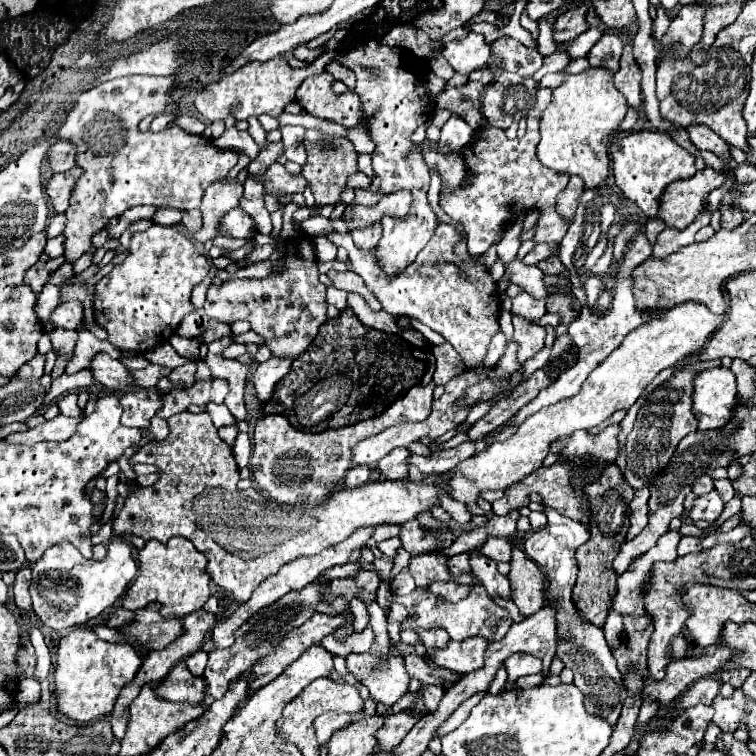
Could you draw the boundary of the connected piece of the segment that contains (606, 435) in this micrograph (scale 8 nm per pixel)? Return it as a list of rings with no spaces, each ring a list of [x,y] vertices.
[[[620,424],[608,426],[604,432],[592,436],[586,430],[578,430],[570,438],[562,438],[550,446],[550,452],[564,458],[574,456],[592,456],[594,460],[614,462],[618,456],[618,432]]]

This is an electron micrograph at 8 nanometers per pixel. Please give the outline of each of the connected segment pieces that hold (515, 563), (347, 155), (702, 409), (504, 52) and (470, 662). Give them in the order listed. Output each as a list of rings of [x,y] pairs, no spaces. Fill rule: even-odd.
[[[518,548],[512,552],[510,568],[510,600],[522,616],[532,616],[546,604],[546,576],[542,576],[538,566]]]
[[[306,130],[304,136],[304,144],[306,144],[306,164],[302,166],[306,178],[310,178],[310,188],[316,200],[313,208],[324,206],[324,204],[336,204],[340,198],[340,192],[346,188],[346,178],[354,172],[358,172],[356,166],[356,150],[352,146],[350,140],[346,138],[332,138],[332,136],[322,136],[318,130]],[[322,142],[330,142],[332,148],[330,150],[322,150]]]
[[[720,366],[704,370],[694,378],[694,414],[698,416],[700,430],[724,428],[740,404],[736,378],[732,370]]]
[[[500,38],[492,44],[492,64],[520,76],[532,76],[540,70],[542,56],[514,38]]]
[[[480,636],[466,638],[462,642],[450,640],[444,650],[436,652],[434,662],[442,668],[452,670],[452,672],[468,674],[468,672],[474,672],[474,670],[482,668],[484,652],[486,652],[488,644],[490,642],[486,638],[480,638]]]

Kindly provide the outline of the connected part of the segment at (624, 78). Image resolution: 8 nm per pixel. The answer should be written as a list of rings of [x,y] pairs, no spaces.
[[[628,40],[628,44],[624,46],[624,54],[620,58],[620,70],[614,74],[614,84],[624,94],[628,108],[634,110],[640,108],[640,78],[642,72],[632,56],[632,40]]]

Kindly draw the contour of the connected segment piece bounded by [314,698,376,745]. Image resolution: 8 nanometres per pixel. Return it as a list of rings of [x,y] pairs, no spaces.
[[[368,698],[365,702],[366,709],[362,709],[355,714],[337,713],[334,711],[326,712],[318,716],[314,721],[316,738],[320,745],[327,743],[333,733],[347,726],[349,723],[362,720],[376,714],[376,702]]]

